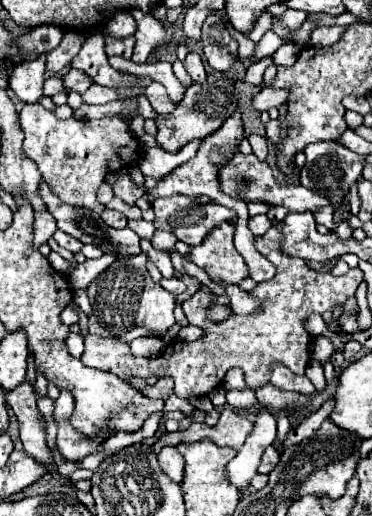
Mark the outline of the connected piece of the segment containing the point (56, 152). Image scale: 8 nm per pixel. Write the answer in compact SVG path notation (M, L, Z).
M26 104L20 112L24 130L24 154L38 164L42 178L62 202L84 206L102 212L104 206L96 200L96 190L108 172L130 168L140 156L140 142L128 130L128 120L122 116L106 116L100 120L60 120L40 104Z

